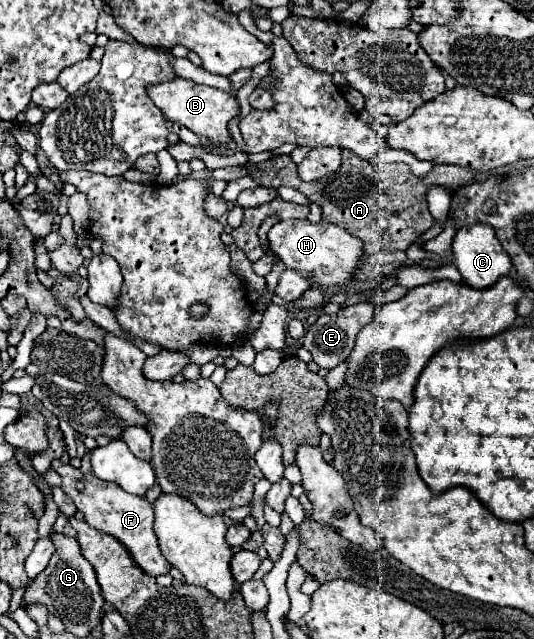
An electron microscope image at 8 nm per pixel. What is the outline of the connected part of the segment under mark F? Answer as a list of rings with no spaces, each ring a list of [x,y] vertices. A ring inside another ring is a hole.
[[[52,461],[52,469],[62,477],[62,491],[74,501],[74,505],[84,513],[86,523],[90,527],[94,527],[96,531],[102,531],[106,535],[116,537],[130,553],[132,561],[150,577],[158,577],[170,571],[168,561],[164,559],[156,533],[152,529],[154,525],[154,515],[152,515],[152,505],[144,499],[144,497],[136,497],[136,495],[128,495],[124,493],[122,487],[116,487],[114,483],[104,483],[102,479],[98,479],[92,473],[82,475],[78,469],[64,465],[62,461]],[[82,481],[84,489],[76,489],[76,483]]]

